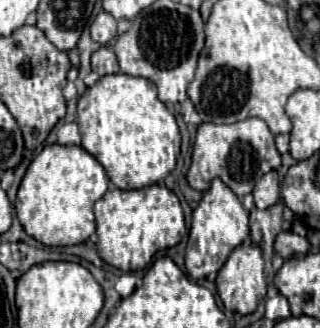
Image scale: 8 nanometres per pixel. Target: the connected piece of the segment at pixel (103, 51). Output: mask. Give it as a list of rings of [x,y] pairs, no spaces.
[[[102,46],[100,50],[96,50],[92,54],[92,70],[98,76],[108,76],[108,74],[118,74],[120,72],[118,62],[116,62],[116,56],[110,50],[110,46]]]

